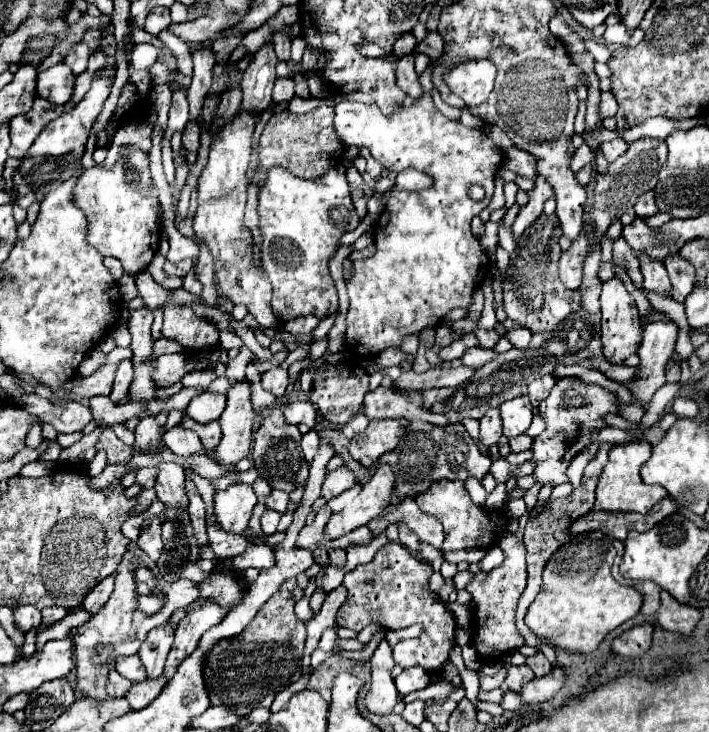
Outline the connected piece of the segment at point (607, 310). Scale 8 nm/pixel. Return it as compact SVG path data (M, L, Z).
M615 275L613 279L603 283L603 291L601 291L601 341L603 341L603 355L607 357L607 361L621 365L629 355L633 355L639 347L641 341L641 327L637 323L639 311L637 305L633 301L633 297L629 295L629 291L625 289L623 281Z

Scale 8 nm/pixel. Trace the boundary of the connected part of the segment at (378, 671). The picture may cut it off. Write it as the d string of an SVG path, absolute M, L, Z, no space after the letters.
M383 639L371 657L371 689L363 699L363 705L369 713L389 715L399 701L399 693L391 679L393 665L395 661L391 655L391 647Z

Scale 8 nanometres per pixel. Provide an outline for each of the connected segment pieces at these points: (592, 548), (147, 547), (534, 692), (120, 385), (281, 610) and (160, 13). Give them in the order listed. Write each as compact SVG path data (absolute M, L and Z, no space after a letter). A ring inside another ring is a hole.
M601 531L575 535L565 543L547 563L543 571L543 585L525 615L527 627L551 641L551 645L565 651L589 653L595 651L603 637L621 623L633 619L641 609L641 593L635 587L619 585L611 577L615 559L613 539Z
M157 515L151 519L151 523L149 523L147 527L141 527L141 535L139 535L139 539L137 539L137 545L139 545L139 549L145 551L153 561L159 559L163 543L161 543L161 521L159 521Z
M553 667L553 671L549 675L525 683L525 687L521 689L519 695L523 697L525 703L549 701L565 685L565 679L567 679L567 669L565 667Z
M123 359L123 361L119 363L119 367L117 367L117 375L115 375L115 383L113 383L113 389L111 389L109 399L111 399L113 403L121 401L121 399L127 395L131 381L133 381L131 359Z
M287 579L279 591L259 609L255 619L241 635L221 639L205 653L203 679L211 705L221 703L235 715L249 715L257 705L269 707L279 691L299 679L305 625L293 613L293 589L295 579Z
M155 7L149 11L149 15L145 17L145 31L161 31L165 27L171 25L171 17L169 17L169 9L167 7Z

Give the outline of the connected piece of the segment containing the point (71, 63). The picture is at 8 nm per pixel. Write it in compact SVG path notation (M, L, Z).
M85 43L73 45L73 47L67 51L67 55L65 55L63 63L65 63L65 65L67 65L75 75L81 75L81 73L85 73L85 71L87 71L89 51L93 51L93 49L89 49Z

